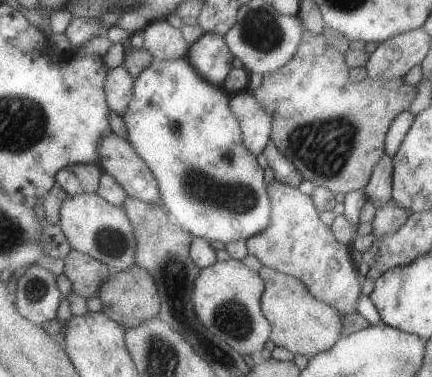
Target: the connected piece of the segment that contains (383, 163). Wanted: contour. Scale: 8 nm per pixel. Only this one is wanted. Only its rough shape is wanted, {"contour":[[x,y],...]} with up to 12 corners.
{"contour":[[384,154],[361,190],[375,209],[392,199],[391,157]]}

